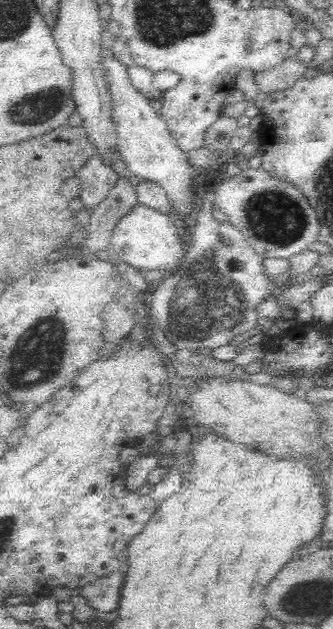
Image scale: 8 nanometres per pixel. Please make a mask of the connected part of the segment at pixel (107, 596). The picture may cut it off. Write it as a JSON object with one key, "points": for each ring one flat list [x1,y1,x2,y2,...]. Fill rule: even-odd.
{"points":[[117,573,117,575,107,574,107,581,109,585,97,585,95,583,95,589,91,589,91,585,87,584,87,587,83,589,83,595,89,599,89,603,101,611,101,613,111,613,111,611,117,612,119,609,119,601,122,599,123,585,125,583,126,573]]}

